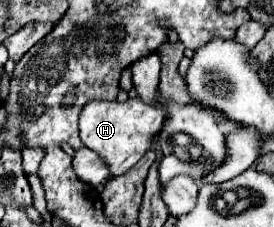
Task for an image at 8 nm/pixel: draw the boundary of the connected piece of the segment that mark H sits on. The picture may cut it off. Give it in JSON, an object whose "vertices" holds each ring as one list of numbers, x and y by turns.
{"vertices":[[130,99,126,103,118,101,92,101,82,109,80,115,80,139,84,147,98,153,98,157,108,165,110,177,118,177,132,169,142,155,152,147,156,131,162,127,162,109,156,105,146,105,142,99]]}

